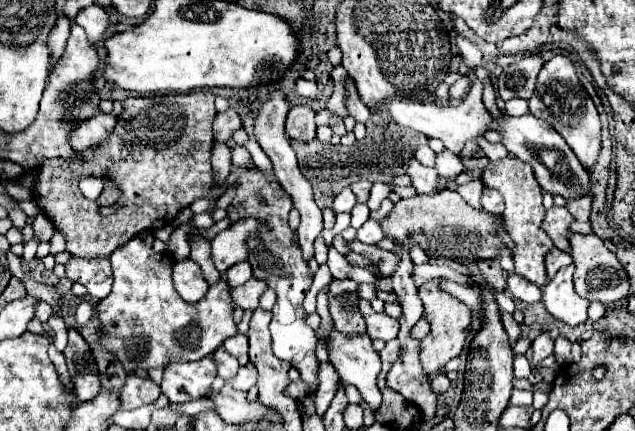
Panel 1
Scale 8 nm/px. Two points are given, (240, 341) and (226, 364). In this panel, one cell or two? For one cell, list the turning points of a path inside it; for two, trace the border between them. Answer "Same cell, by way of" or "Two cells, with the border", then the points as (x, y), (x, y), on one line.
Two cells, with the border (222, 347), (227, 352), (229, 352), (229, 354), (235, 356), (235, 358), (237, 358), (237, 360), (239, 361), (240, 365)

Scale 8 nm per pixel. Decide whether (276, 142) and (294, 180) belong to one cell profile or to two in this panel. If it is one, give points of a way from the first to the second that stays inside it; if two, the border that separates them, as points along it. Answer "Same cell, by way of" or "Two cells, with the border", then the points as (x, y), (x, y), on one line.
Same cell, by way of (287, 161)

